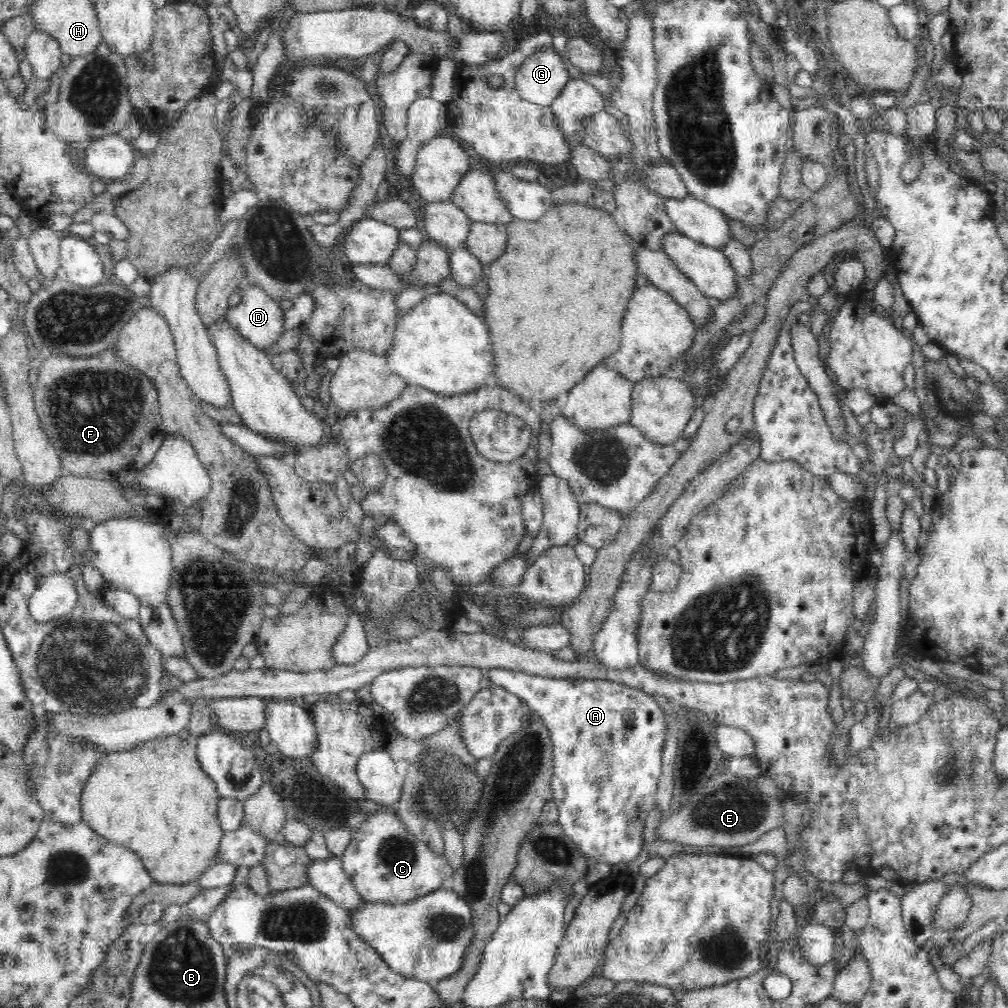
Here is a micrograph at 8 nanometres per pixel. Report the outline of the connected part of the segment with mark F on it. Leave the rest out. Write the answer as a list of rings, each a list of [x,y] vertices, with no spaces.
[[[106,349],[90,357],[68,357],[65,354],[36,362],[38,367],[35,390],[35,411],[40,427],[51,439],[65,473],[82,477],[103,478],[120,469],[132,467],[132,459],[140,450],[143,438],[161,426],[161,410],[156,384],[148,375],[121,363],[118,353]]]

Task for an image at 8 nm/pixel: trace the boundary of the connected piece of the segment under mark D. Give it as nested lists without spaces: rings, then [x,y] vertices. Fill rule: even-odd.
[[[244,285],[241,289],[242,302],[229,307],[225,313],[225,321],[250,344],[256,345],[258,350],[265,351],[270,344],[278,342],[284,332],[284,313],[279,310],[277,302],[262,288],[254,285]]]

